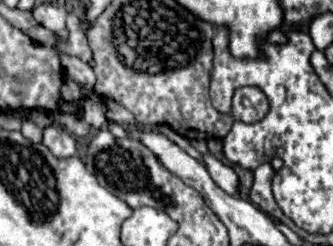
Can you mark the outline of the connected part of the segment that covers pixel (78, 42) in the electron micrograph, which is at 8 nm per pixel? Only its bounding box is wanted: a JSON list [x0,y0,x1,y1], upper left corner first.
[58,21,92,63]

